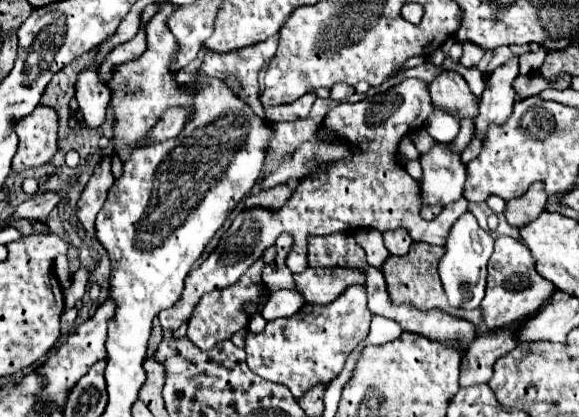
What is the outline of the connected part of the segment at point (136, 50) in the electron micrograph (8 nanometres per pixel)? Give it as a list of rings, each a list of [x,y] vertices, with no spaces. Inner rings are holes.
[[[139,31],[133,41],[127,41],[127,43],[123,43],[123,45],[115,47],[115,51],[111,51],[111,59],[107,59],[107,67],[103,67],[103,81],[107,83],[109,73],[111,73],[111,69],[113,69],[115,65],[125,63],[125,61],[129,61],[129,59],[135,59],[135,57],[139,57],[143,51],[145,51],[145,35],[143,35],[143,31]]]

